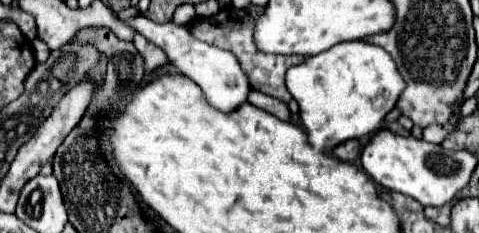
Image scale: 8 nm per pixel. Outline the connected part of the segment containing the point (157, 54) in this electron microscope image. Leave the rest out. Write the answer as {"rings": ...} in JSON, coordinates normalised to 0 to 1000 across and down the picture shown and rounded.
{"rings":[[[282,146],[282,172],[278,172],[286,223],[299,240],[299,266],[303,266],[303,309],[315,318],[319,300],[353,275],[353,249],[340,215],[332,215],[324,189],[315,189],[311,172],[303,172],[294,146]]]}

